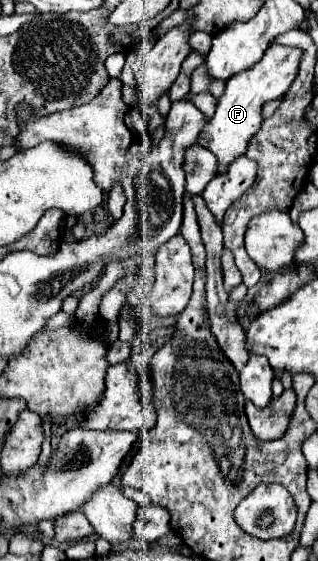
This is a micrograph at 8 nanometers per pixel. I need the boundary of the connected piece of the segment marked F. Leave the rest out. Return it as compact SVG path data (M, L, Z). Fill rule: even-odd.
M273 42L261 62L253 64L249 70L243 70L241 74L235 74L233 78L227 80L227 88L225 94L219 98L217 102L217 110L213 114L213 118L209 120L209 124L205 126L205 130L201 132L199 144L209 148L217 160L219 160L219 172L225 172L227 166L241 154L245 154L245 148L249 144L249 140L255 136L255 132L261 126L261 106L267 100L275 100L283 94L287 94L291 82L297 76L297 66L301 60L301 50L291 48L291 46L281 46L277 42Z

